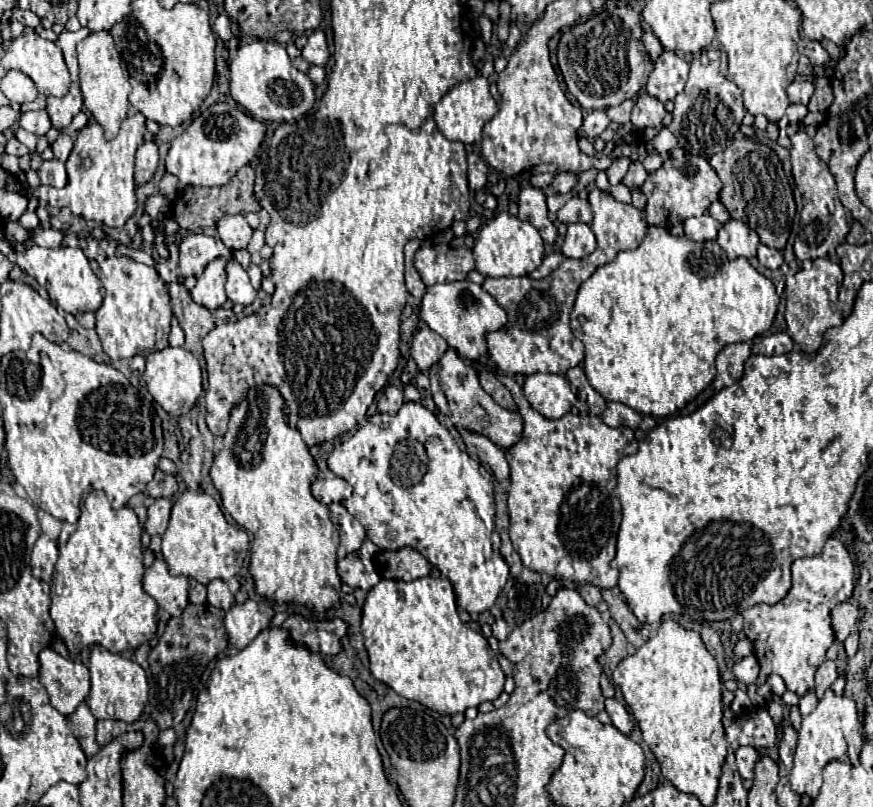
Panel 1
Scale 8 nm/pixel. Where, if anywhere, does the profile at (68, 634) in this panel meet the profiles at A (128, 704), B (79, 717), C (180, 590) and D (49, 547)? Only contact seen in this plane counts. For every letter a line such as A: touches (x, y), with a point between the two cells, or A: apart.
A: touches (105, 648)
B: apart
C: touches (147, 592)
D: touches (56, 562)

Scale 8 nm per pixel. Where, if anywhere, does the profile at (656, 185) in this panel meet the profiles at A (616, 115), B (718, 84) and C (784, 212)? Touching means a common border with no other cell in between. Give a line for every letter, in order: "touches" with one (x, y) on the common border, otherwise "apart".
A: apart
B: touches (697, 155)
C: touches (717, 176)

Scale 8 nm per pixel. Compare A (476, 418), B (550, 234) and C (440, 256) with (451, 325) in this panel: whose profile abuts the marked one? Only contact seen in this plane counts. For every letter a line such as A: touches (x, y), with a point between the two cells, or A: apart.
A: touches (460, 354)
B: apart
C: touches (446, 282)

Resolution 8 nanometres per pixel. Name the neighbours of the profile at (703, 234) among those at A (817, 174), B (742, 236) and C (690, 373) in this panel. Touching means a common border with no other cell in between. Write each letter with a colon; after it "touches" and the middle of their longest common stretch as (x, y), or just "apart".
A: apart
B: touches (717, 231)
C: touches (696, 240)

